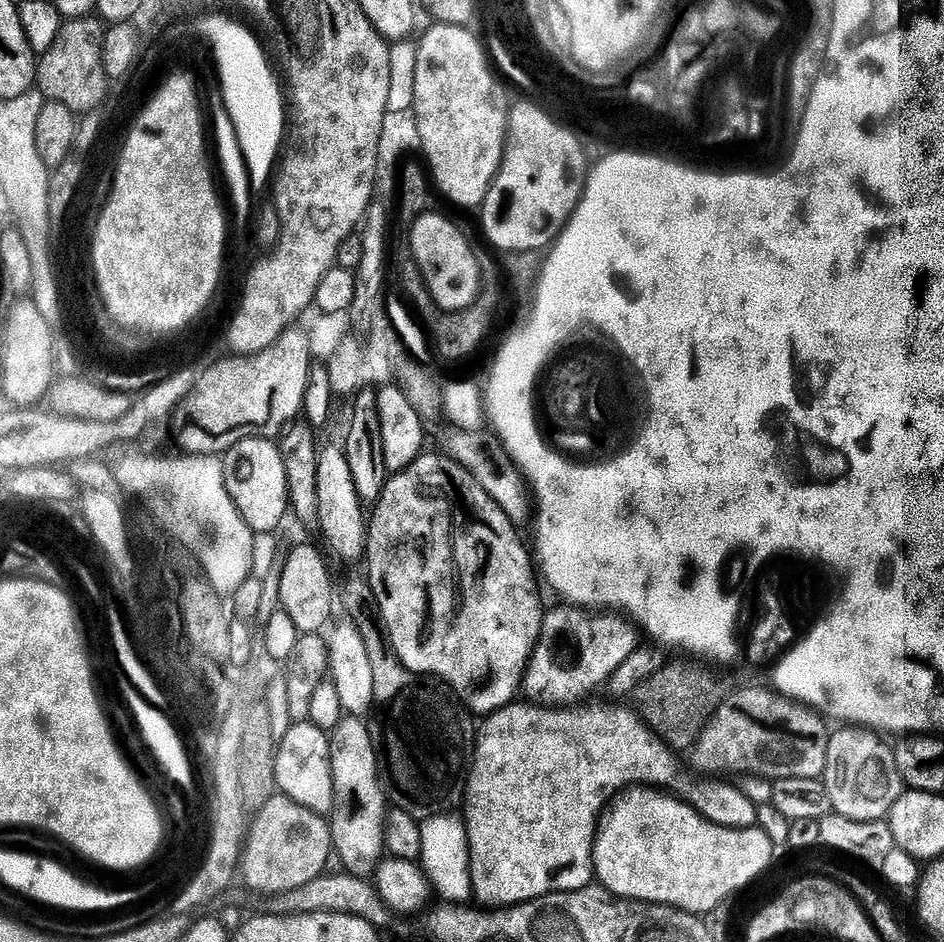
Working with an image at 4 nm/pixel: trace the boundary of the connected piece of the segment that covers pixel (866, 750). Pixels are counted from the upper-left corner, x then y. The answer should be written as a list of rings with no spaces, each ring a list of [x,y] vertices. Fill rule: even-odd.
[[[840,726],[828,737],[828,749],[826,750],[826,770],[822,777],[825,790],[828,791],[832,811],[842,818],[854,822],[874,822],[884,820],[891,813],[892,808],[898,802],[898,798],[904,795],[906,787],[902,774],[895,764],[893,745],[887,744],[883,735],[877,734],[873,729],[863,726]]]

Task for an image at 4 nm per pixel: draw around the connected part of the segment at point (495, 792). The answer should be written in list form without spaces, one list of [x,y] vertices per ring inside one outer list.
[[[513,702],[508,707],[501,708],[499,712],[491,713],[485,719],[488,721],[485,722],[484,729],[481,732],[479,729],[478,739],[474,744],[474,759],[470,764],[470,775],[466,780],[466,809],[468,808],[466,827],[468,831],[468,848],[471,852],[472,896],[476,900],[477,898],[480,899],[481,902],[479,903],[481,905],[487,906],[489,909],[506,908],[555,892],[580,892],[583,888],[589,887],[594,880],[592,849],[596,842],[596,834],[602,819],[602,813],[609,807],[613,797],[633,786],[668,786],[664,784],[672,784],[676,780],[677,790],[675,789],[675,791],[681,797],[690,798],[696,811],[701,816],[705,816],[710,822],[714,822],[723,828],[757,827],[756,812],[758,812],[758,805],[746,796],[743,787],[737,786],[735,788],[732,784],[723,784],[720,781],[723,779],[720,778],[704,778],[708,780],[700,780],[696,784],[695,778],[690,773],[680,772],[680,764],[676,761],[677,753],[652,731],[631,707],[628,707],[628,709],[619,708],[616,704],[596,704],[593,708],[580,708],[584,706],[537,706],[531,702],[520,703]]]

